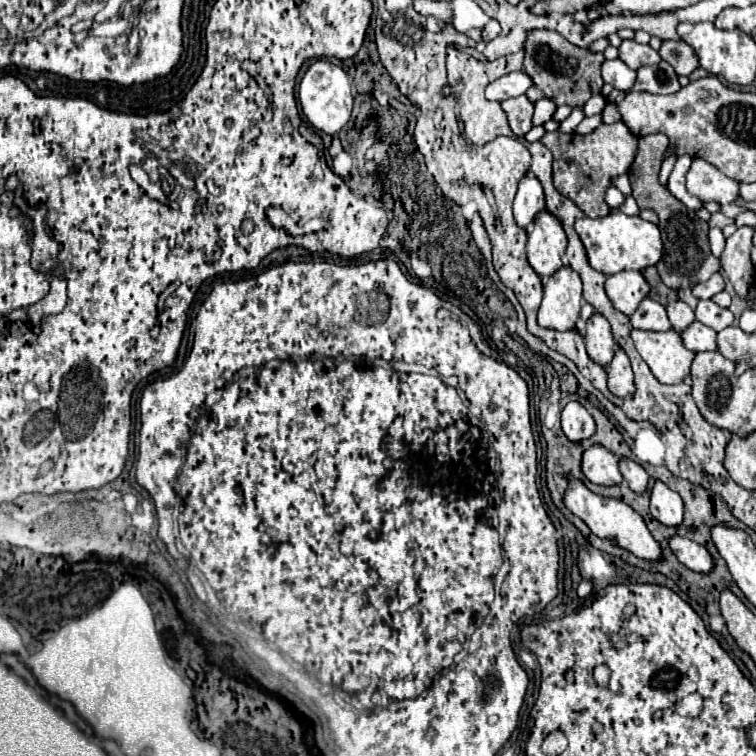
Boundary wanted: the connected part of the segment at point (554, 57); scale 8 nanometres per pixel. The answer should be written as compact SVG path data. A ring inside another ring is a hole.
M532 29L526 35L524 41L524 73L530 75L534 81L532 89L542 91L542 95L548 95L548 87L552 89L552 99L556 105L572 105L578 107L586 103L592 95L602 93L602 77L600 77L600 65L604 61L602 53L590 53L588 49L576 47L560 33L554 33L550 29Z

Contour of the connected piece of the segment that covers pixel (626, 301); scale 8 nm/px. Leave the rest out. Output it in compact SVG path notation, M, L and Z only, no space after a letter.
M622 271L606 277L604 283L606 295L612 301L612 305L622 311L624 315L632 315L638 307L638 303L648 295L650 287L642 273L634 271Z

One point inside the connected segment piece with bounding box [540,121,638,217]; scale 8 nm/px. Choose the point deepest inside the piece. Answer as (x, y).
(584, 165)

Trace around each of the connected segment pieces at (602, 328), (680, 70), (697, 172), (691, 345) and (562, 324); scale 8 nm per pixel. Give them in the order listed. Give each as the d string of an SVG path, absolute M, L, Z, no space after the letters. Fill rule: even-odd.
M594 313L590 317L590 321L586 323L586 349L588 355L594 363L608 367L612 357L614 357L614 349L616 349L616 341L612 339L612 331L608 321L600 315Z
M664 41L660 47L660 57L670 63L678 75L690 75L698 67L694 49L684 41Z
M698 157L686 175L686 187L700 201L716 201L720 205L732 203L738 197L738 183Z
M694 321L690 327L686 327L682 333L682 343L686 349L690 349L692 353L698 351L714 351L716 349L716 331Z
M570 267L558 269L544 285L544 297L538 311L538 325L544 329L576 329L582 307L582 281Z

